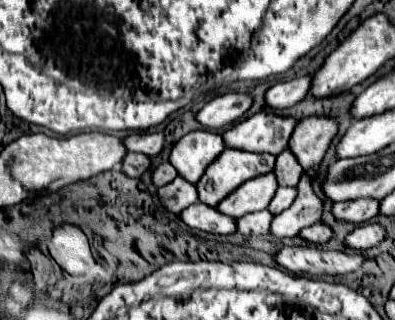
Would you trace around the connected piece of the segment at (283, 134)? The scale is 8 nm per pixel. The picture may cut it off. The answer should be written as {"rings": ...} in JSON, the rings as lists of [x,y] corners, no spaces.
{"rings":[[[254,114],[222,134],[224,146],[246,152],[268,152],[278,156],[286,146],[292,130],[296,126],[294,118],[282,118],[276,114]]]}

